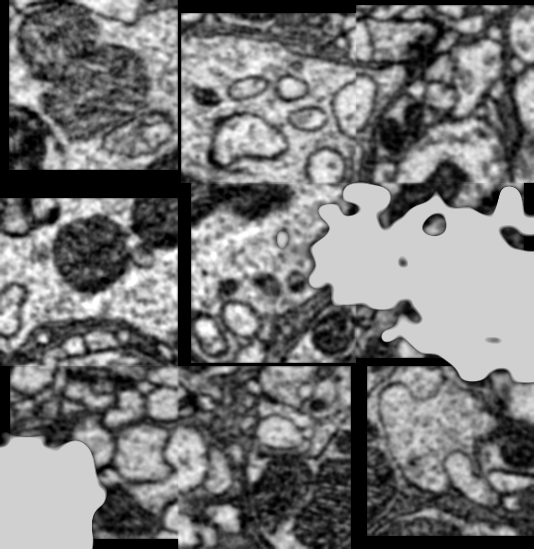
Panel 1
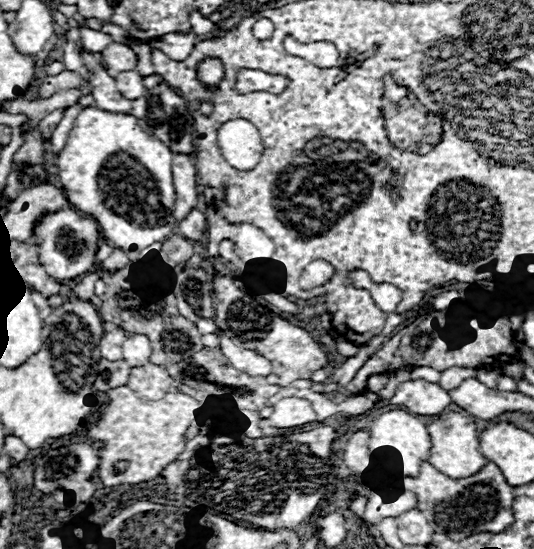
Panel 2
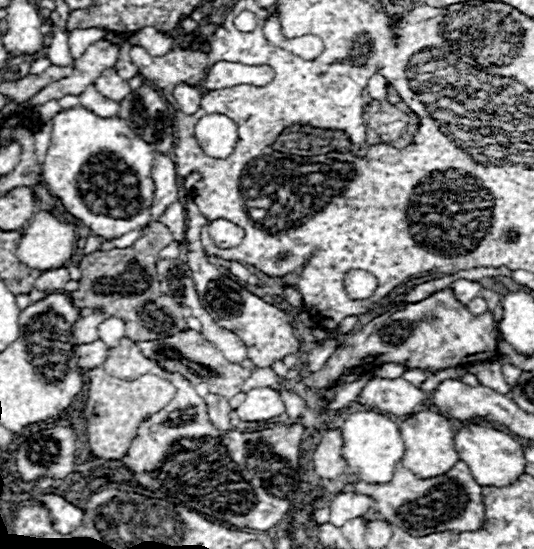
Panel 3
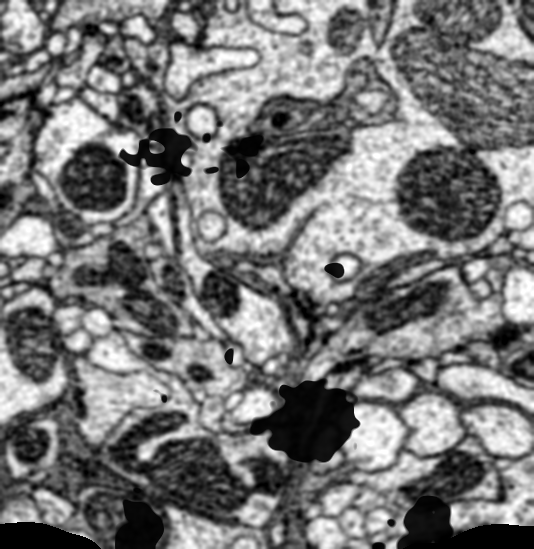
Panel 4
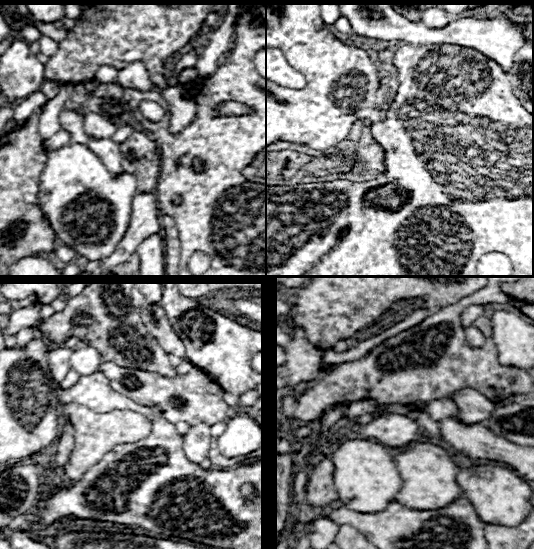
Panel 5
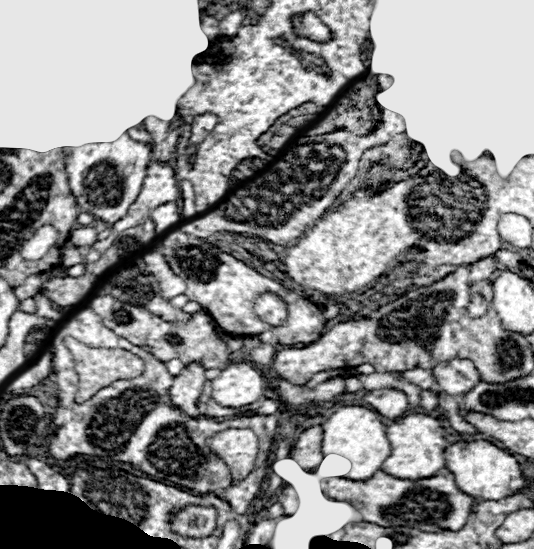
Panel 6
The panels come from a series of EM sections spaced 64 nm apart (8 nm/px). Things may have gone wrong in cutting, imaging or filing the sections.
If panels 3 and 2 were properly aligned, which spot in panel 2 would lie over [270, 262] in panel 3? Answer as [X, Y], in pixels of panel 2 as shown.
[300, 280]

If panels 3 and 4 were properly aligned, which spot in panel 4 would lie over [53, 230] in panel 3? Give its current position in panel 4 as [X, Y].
[37, 220]

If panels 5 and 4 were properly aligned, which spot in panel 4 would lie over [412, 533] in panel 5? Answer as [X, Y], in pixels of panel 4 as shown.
[429, 481]

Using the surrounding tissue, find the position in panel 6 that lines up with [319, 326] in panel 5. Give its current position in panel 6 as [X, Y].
[311, 287]

